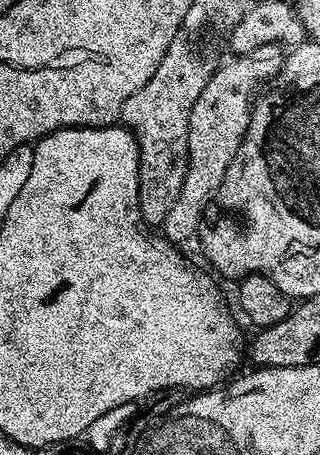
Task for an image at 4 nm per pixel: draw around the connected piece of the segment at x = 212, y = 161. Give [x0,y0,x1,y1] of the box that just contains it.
[163,45,283,245]

